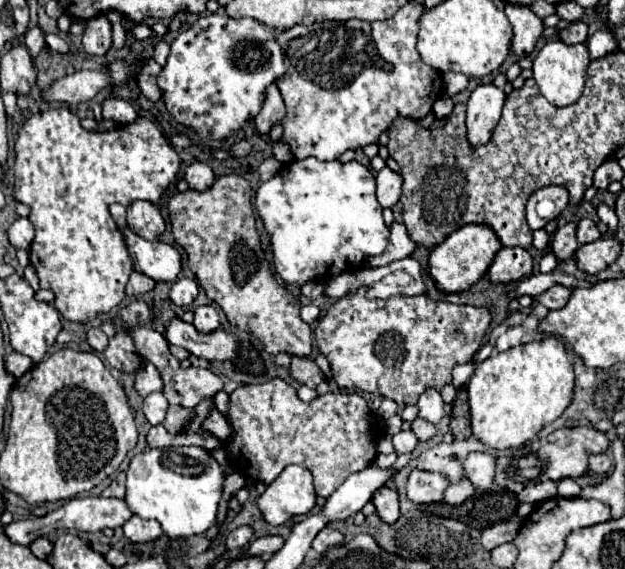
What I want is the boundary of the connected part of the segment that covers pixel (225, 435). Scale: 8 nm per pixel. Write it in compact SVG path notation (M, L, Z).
M212 411L211 415L211 428L203 429L213 435L217 435L217 438L227 441L232 434L227 419L225 419L221 413L217 413L217 411Z

